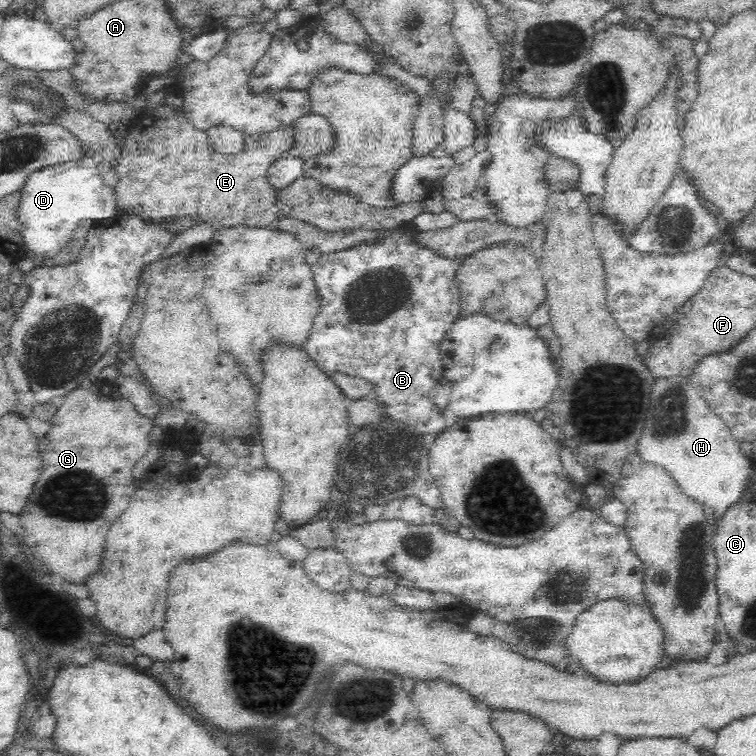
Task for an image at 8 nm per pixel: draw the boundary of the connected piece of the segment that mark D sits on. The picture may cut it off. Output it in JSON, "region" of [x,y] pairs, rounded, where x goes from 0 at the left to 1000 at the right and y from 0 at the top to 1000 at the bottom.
{"region":[[[112,204],[106,216],[89,216],[42,228],[36,243],[25,253],[24,288],[28,321],[41,336],[69,341],[86,331],[95,307],[111,291],[136,294],[155,286],[152,250],[139,246],[127,212]]]}

